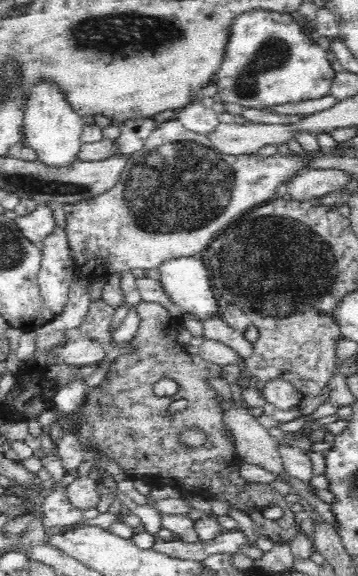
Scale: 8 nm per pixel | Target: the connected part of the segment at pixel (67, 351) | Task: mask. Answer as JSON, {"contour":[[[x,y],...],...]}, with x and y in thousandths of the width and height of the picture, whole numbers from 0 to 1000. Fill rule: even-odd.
{"contour":[[[215,583],[215,592],[204,592],[165,606],[148,606],[148,615],[162,627],[182,627],[187,634],[198,635],[232,635],[260,634],[277,630],[293,623],[293,606],[263,590],[249,590]]]}

